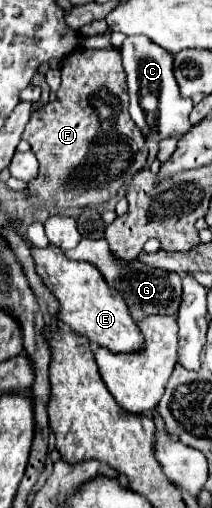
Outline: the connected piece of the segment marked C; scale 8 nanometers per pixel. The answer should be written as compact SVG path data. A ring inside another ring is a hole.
M129 36L121 44L121 56L131 98L129 114L143 136L155 142L161 142L169 136L183 136L191 128L189 114L193 102L179 94L179 86L173 76L173 54L163 50L161 46L155 46L155 42L151 42L149 38Z

